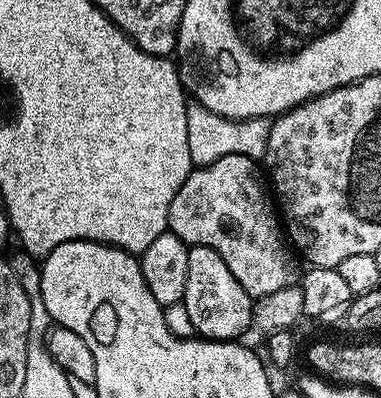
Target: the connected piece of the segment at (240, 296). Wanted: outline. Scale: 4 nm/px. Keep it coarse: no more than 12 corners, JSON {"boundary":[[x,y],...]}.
{"boundary":[[209,247],[188,248],[186,313],[201,339],[236,341],[254,300]]}

